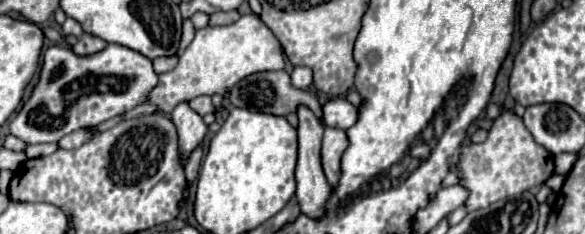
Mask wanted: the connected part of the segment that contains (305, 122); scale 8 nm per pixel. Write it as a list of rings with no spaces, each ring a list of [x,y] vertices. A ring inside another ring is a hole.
[[[298,106],[298,166],[296,166],[296,200],[300,204],[300,210],[306,216],[320,216],[324,212],[324,200],[328,200],[328,192],[332,190],[326,182],[326,176],[320,166],[320,144],[322,144],[322,132],[324,126],[320,118],[306,106]]]

